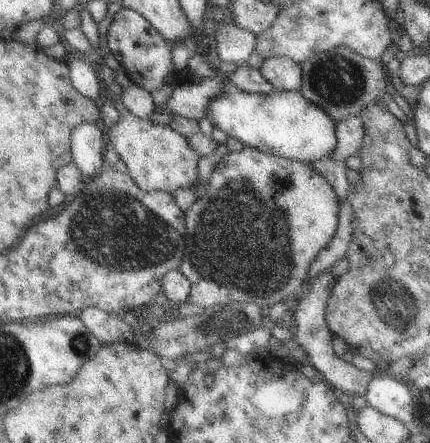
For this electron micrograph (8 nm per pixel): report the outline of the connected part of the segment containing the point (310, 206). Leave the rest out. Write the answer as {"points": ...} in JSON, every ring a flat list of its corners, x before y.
{"points":[[244,147,240,152,224,155,210,174,208,186,204,195,192,204,185,212,186,254,179,271,190,281,191,294,188,302,196,303,202,308,214,305,226,305,231,302,256,303,260,308,270,309,276,303,286,301,295,290,304,284,312,263,320,251,332,240,337,229,337,216,339,213,339,198,334,193,333,186,310,163,293,161,276,155,263,153,261,150]]}

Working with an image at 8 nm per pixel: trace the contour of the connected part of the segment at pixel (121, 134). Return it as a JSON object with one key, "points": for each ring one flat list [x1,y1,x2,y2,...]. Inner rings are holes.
{"points":[[126,114,114,123,105,135,108,146,115,148,120,158,127,164,129,175,146,192,164,191,171,195,192,185,198,185,199,154,169,124,155,123,152,119]]}

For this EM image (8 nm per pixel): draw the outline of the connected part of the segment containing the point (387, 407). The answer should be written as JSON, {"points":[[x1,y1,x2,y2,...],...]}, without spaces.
{"points":[[374,377,367,386,365,398,371,407,413,427,411,389,395,377]]}

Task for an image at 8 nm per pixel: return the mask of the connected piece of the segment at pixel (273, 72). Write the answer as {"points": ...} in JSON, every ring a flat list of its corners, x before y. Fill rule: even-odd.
{"points":[[287,56,267,58,259,71,276,91,299,91,303,83,301,64]]}

